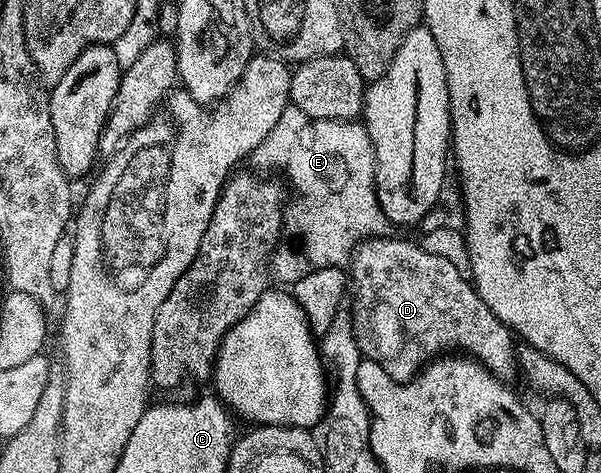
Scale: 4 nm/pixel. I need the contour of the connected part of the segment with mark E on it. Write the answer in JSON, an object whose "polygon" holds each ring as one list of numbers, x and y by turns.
{"polygon":[[291,105,280,113,280,121,276,121,272,133,268,133,268,137,264,137,264,141,254,150,253,162,283,171,289,190,298,194,295,199,293,196,289,200,285,208,282,240,274,248,268,264,275,280,283,279,286,285,293,285,314,270,329,266,345,268,353,260,354,250,360,243,385,236,389,232,386,230,391,230,392,224,374,191,374,146,370,131,360,124,348,119,313,119,299,107]]}

